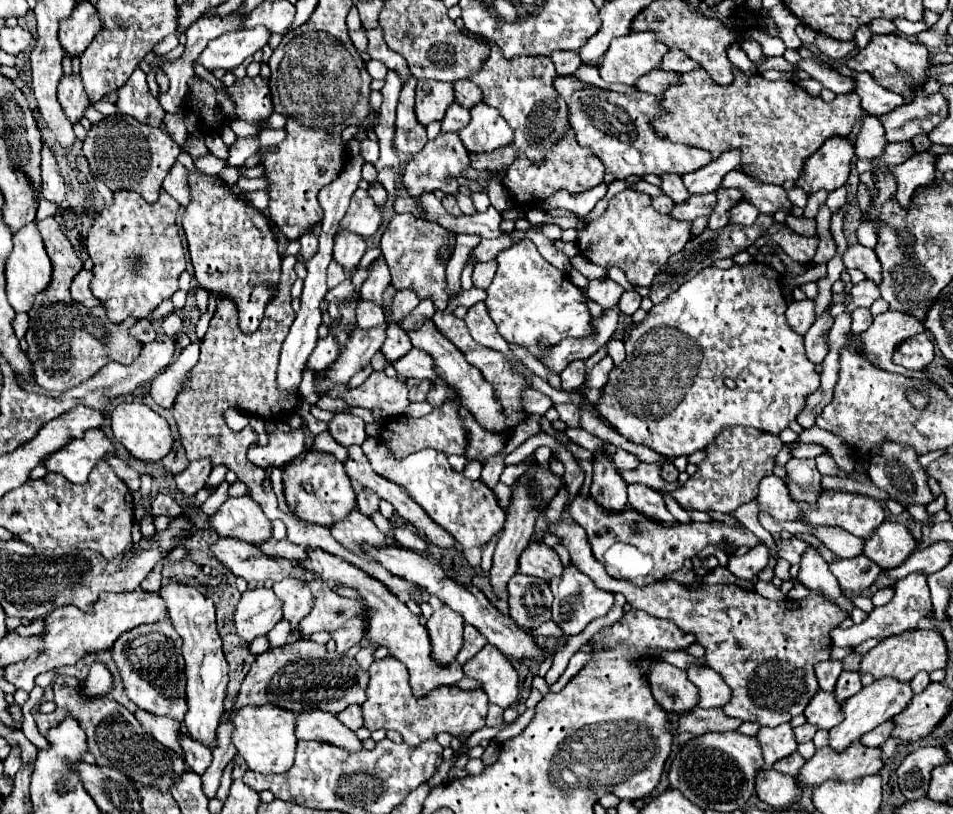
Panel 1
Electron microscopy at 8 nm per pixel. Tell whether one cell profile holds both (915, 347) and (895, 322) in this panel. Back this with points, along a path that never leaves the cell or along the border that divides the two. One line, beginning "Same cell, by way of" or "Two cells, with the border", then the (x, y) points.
Two cells, with the border (926, 372), (911, 371), (903, 366), (894, 364), (893, 355), (895, 349), (903, 341), (927, 331)

